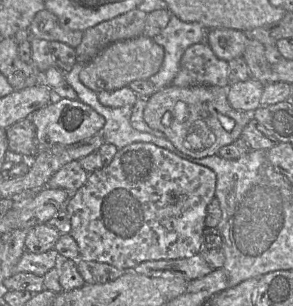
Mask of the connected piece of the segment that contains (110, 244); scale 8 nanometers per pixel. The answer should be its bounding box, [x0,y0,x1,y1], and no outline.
[65,143,216,271]

